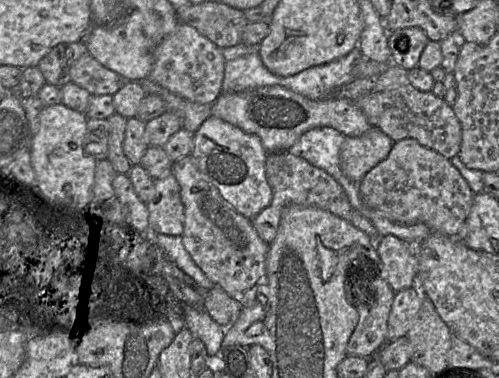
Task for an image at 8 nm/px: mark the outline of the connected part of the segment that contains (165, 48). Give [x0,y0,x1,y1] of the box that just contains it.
[148,23,225,105]

